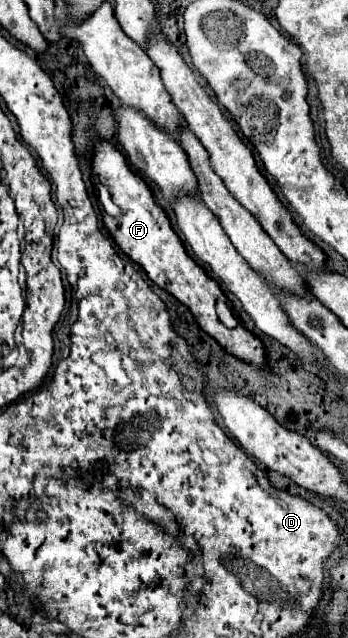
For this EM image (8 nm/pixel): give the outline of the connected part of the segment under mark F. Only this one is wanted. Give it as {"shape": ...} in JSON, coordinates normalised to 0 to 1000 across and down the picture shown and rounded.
{"shape":[[[284,213],[270,224],[264,263],[267,273],[284,276],[284,285],[313,295],[319,313],[353,329],[353,339],[342,342],[319,342],[307,335],[296,339],[296,351],[313,361],[319,373],[336,379],[336,386],[422,426],[428,439],[440,439],[457,451],[497,461],[514,473],[526,473],[549,486],[572,511],[606,530],[618,530],[652,552],[739,574],[761,571],[756,539],[716,517],[704,517],[693,505],[681,508],[681,514],[664,517],[629,502],[618,476],[629,467],[647,467],[635,451],[624,448],[618,439],[595,433],[595,426],[560,408],[543,404],[543,398],[526,389],[526,379],[491,357],[486,339],[468,332],[468,326],[451,323],[428,288],[371,263],[359,245],[325,226],[302,223]]]}

